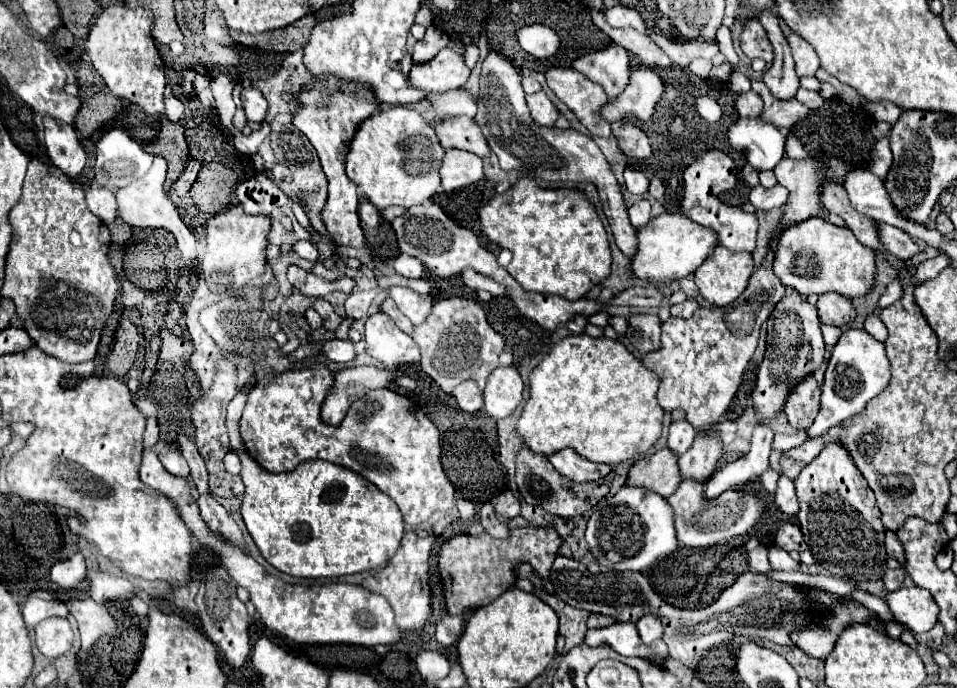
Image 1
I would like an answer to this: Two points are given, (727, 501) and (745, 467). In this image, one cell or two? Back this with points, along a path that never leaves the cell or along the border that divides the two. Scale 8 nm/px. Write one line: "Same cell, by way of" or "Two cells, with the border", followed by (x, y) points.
Two cells, with the border (705, 481), (704, 496), (708, 500), (718, 498), (726, 490), (748, 487)

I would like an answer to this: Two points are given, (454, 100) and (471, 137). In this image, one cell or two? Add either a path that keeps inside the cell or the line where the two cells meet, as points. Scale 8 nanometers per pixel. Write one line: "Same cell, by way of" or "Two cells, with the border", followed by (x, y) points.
Two cells, with the border (435, 121), (447, 117), (458, 117), (461, 115), (466, 115), (467, 117), (474, 119)

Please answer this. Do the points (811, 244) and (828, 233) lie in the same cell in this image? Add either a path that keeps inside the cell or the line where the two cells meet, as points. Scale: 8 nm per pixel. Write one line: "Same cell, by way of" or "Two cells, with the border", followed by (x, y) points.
Same cell, by way of (820, 243)

